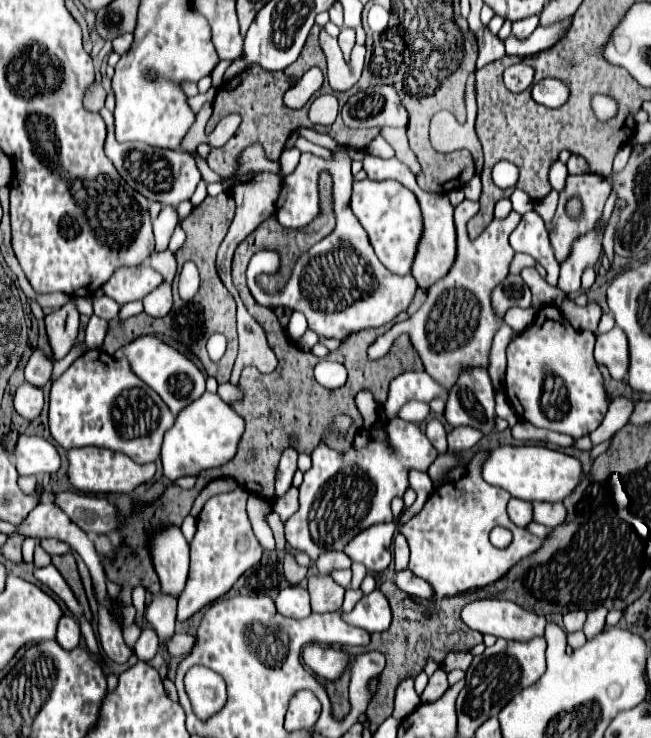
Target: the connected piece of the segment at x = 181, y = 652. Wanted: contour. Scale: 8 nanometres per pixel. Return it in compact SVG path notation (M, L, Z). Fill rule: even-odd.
M174 634L168 642L166 642L166 652L170 656L186 656L192 650L192 644L196 642L194 636L190 634Z

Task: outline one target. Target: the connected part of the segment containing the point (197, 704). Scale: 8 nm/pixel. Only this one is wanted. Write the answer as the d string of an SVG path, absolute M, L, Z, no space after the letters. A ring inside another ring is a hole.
M194 666L188 670L184 688L192 702L192 710L200 720L212 718L227 701L226 684L222 676L204 666Z

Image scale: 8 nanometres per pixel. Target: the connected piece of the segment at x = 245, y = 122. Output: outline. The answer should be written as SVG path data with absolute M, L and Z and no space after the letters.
M314 24L300 58L296 60L296 64L290 64L284 72L264 72L262 68L248 68L248 72L242 72L236 80L230 80L218 88L216 98L214 98L214 112L206 124L205 132L210 134L216 128L216 124L220 122L220 118L228 116L228 114L240 114L242 126L222 148L214 148L210 152L208 162L236 162L238 156L250 144L256 144L256 142L264 146L268 160L278 160L288 136L300 126L312 126L308 120L308 104L300 110L292 110L282 102L282 96L286 92L286 84L290 78L294 78L294 80L302 78L302 74L306 70L310 70L312 66L318 66L318 68L322 68L322 72L326 72L326 58L318 44L318 30L320 30L320 26Z

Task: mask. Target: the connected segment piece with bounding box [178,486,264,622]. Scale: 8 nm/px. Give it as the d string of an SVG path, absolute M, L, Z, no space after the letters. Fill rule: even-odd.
M236 488L234 492L212 496L196 522L196 536L190 544L190 574L184 592L178 598L178 620L188 620L194 612L208 606L222 594L226 594L234 582L262 558L262 546L256 540L250 520L246 516L248 492Z

